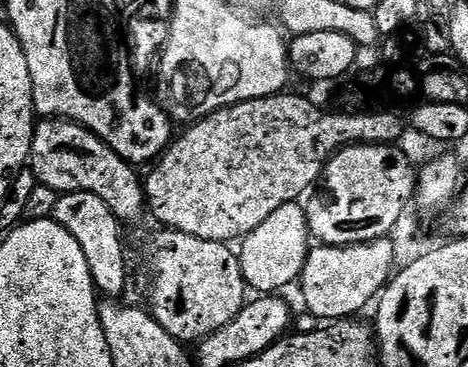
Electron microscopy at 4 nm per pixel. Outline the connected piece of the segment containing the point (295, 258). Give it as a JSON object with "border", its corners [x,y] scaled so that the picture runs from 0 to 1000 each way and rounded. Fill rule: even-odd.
{"border":[[[635,548],[609,553],[573,589],[560,613],[524,643],[511,668],[513,728],[524,777],[553,804],[573,807],[596,798],[598,787],[622,771],[635,771],[665,673],[665,627],[652,564]]]}

